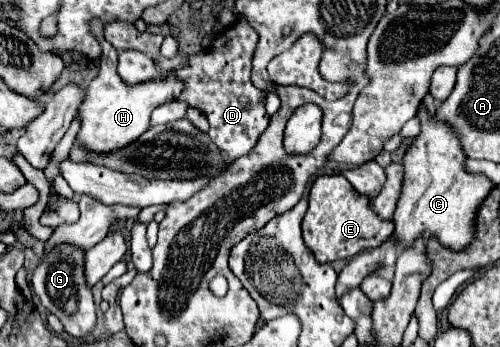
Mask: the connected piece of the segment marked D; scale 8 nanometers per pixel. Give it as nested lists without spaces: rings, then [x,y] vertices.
[[[238,18],[238,24],[220,32],[208,50],[194,54],[186,68],[176,70],[176,76],[186,84],[178,100],[184,100],[206,114],[210,122],[210,138],[230,160],[250,154],[270,122],[270,116],[264,110],[264,92],[250,82],[250,66],[256,46],[258,34],[244,18]]]

